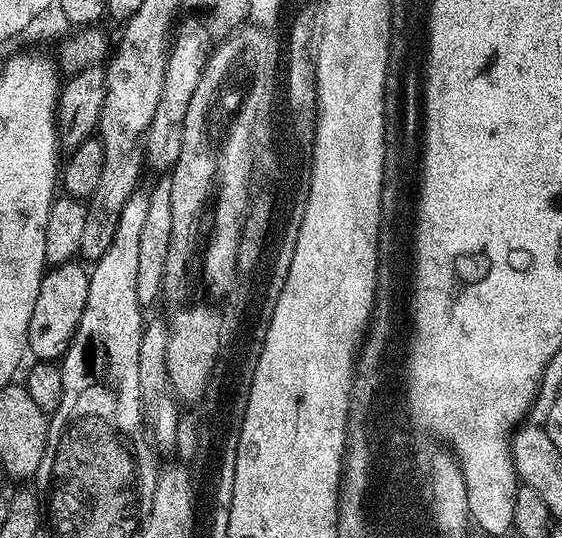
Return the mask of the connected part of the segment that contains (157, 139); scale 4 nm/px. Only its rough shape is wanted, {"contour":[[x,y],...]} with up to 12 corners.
{"contour":[[179,23],[162,96],[144,133],[147,169],[171,171],[186,108],[208,60],[208,30]]}

